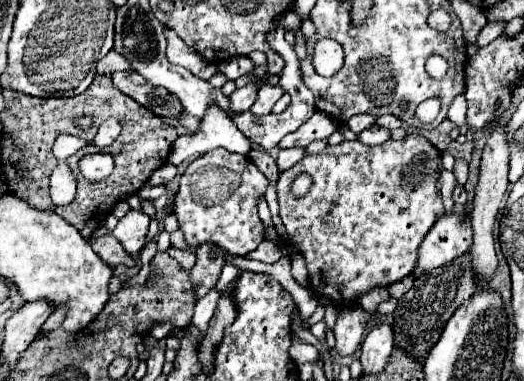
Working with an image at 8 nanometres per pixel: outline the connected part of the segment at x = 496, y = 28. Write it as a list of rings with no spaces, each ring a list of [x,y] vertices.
[[[491,21],[491,23],[487,23],[485,27],[483,27],[483,31],[479,33],[479,37],[477,37],[477,45],[479,47],[485,47],[485,45],[489,45],[491,41],[495,41],[501,33],[503,33],[503,29],[505,29],[505,21]]]

